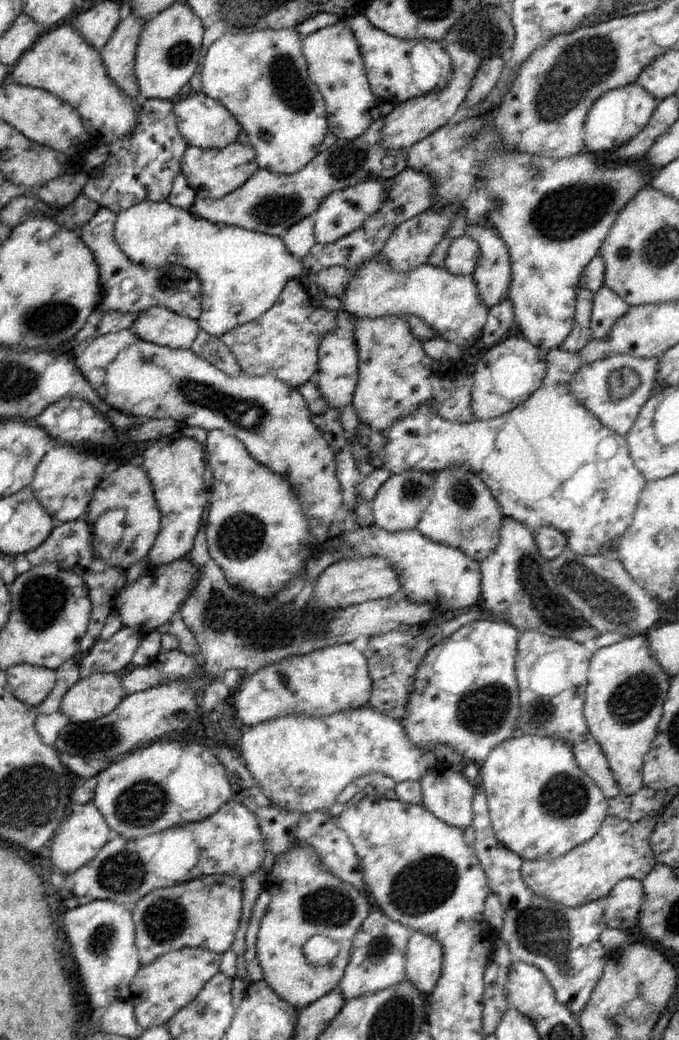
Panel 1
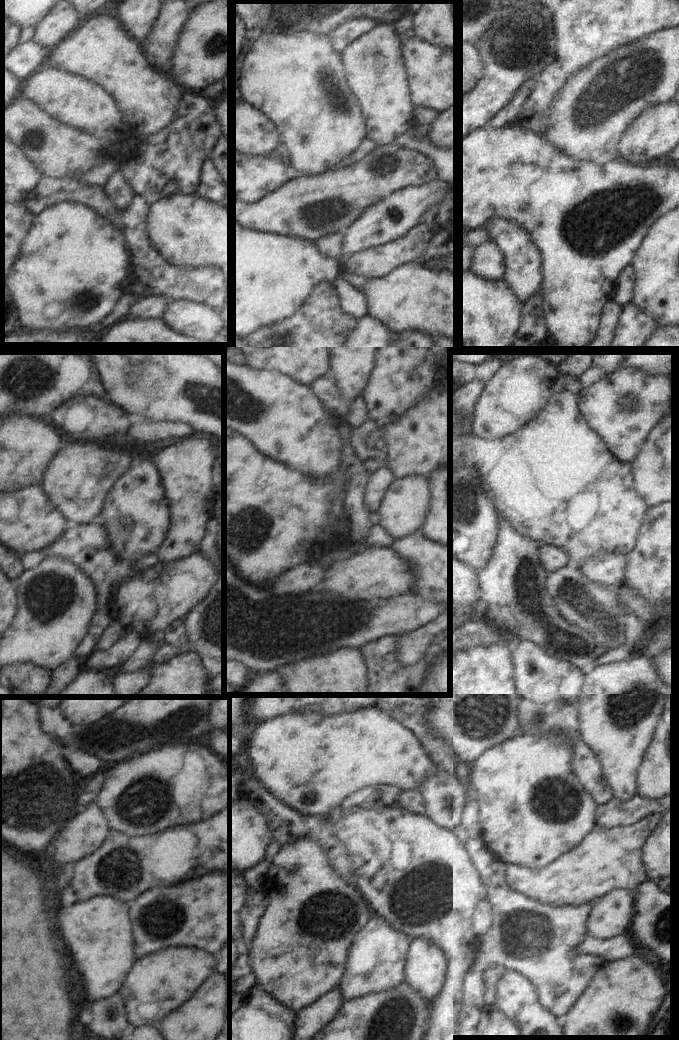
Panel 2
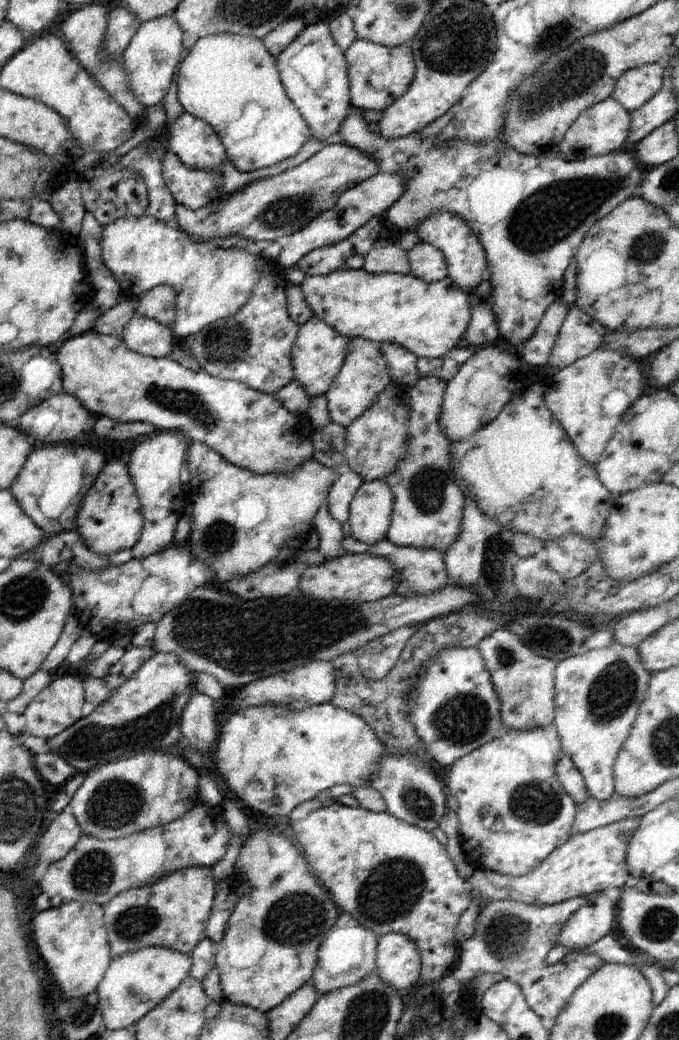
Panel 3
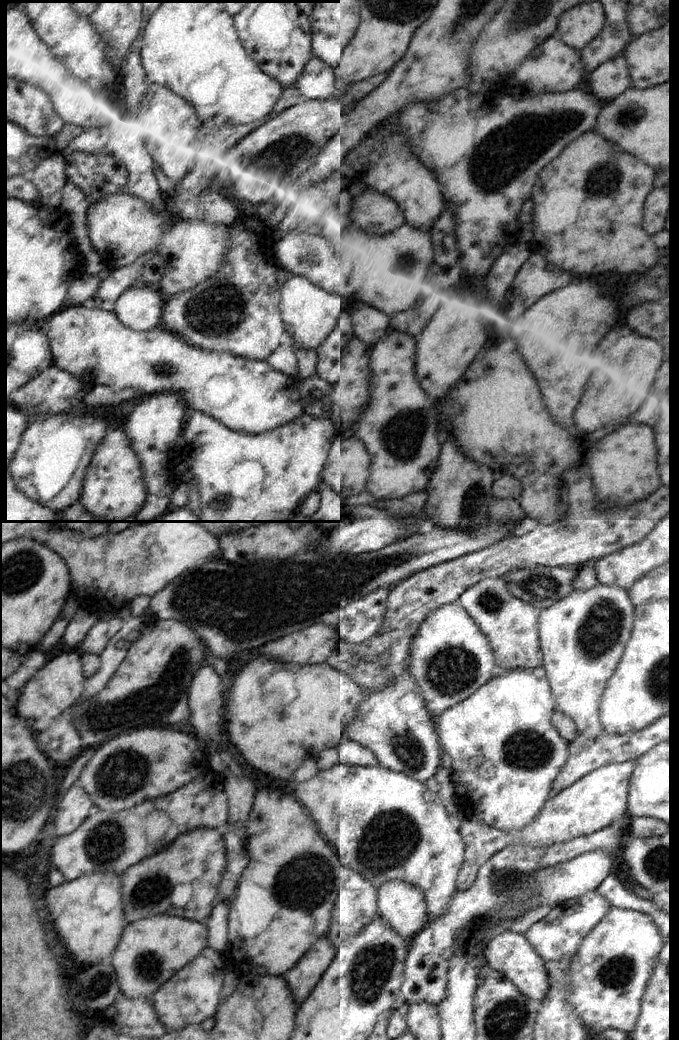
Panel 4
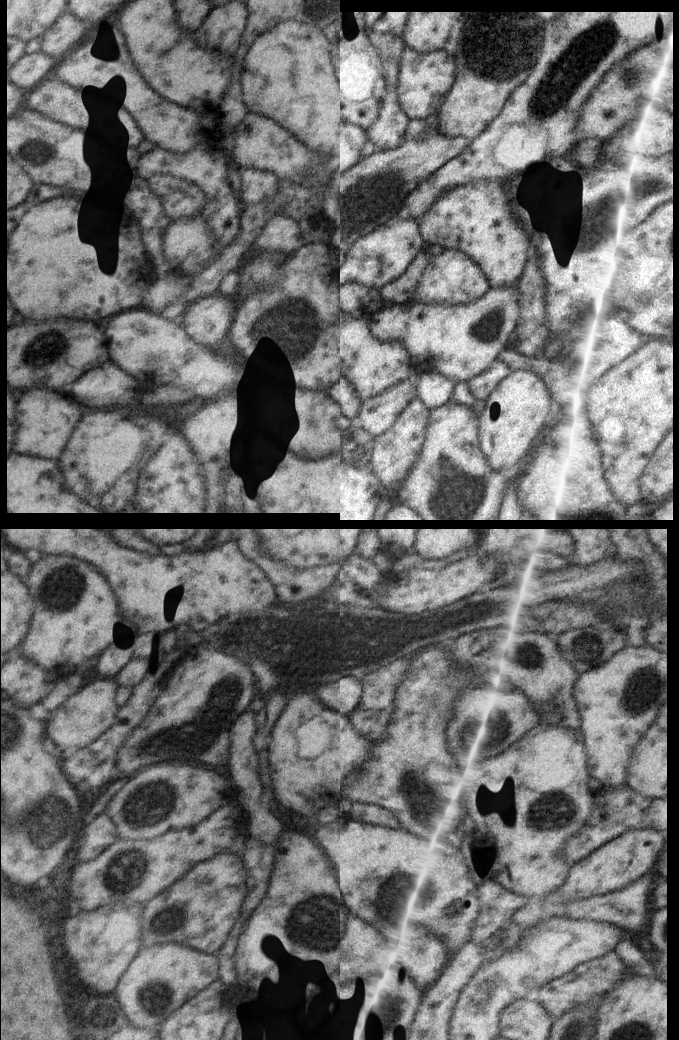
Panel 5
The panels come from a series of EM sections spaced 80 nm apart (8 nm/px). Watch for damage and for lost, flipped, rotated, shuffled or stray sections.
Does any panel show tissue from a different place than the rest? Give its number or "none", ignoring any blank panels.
none

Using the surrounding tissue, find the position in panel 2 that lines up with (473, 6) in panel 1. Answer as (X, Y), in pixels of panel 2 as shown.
(513, 14)

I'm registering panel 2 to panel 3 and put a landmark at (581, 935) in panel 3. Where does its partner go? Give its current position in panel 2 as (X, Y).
(598, 932)

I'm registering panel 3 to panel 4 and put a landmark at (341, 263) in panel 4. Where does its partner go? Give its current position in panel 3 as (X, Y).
(375, 308)

